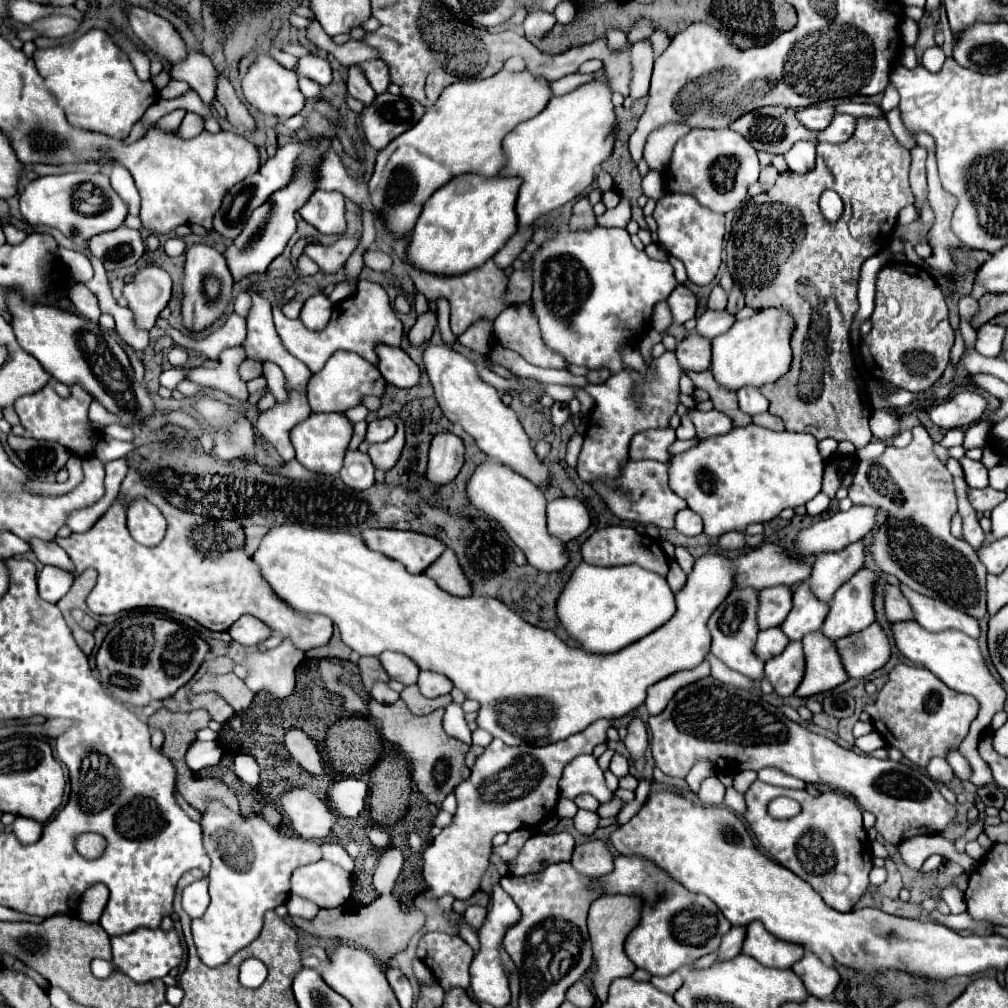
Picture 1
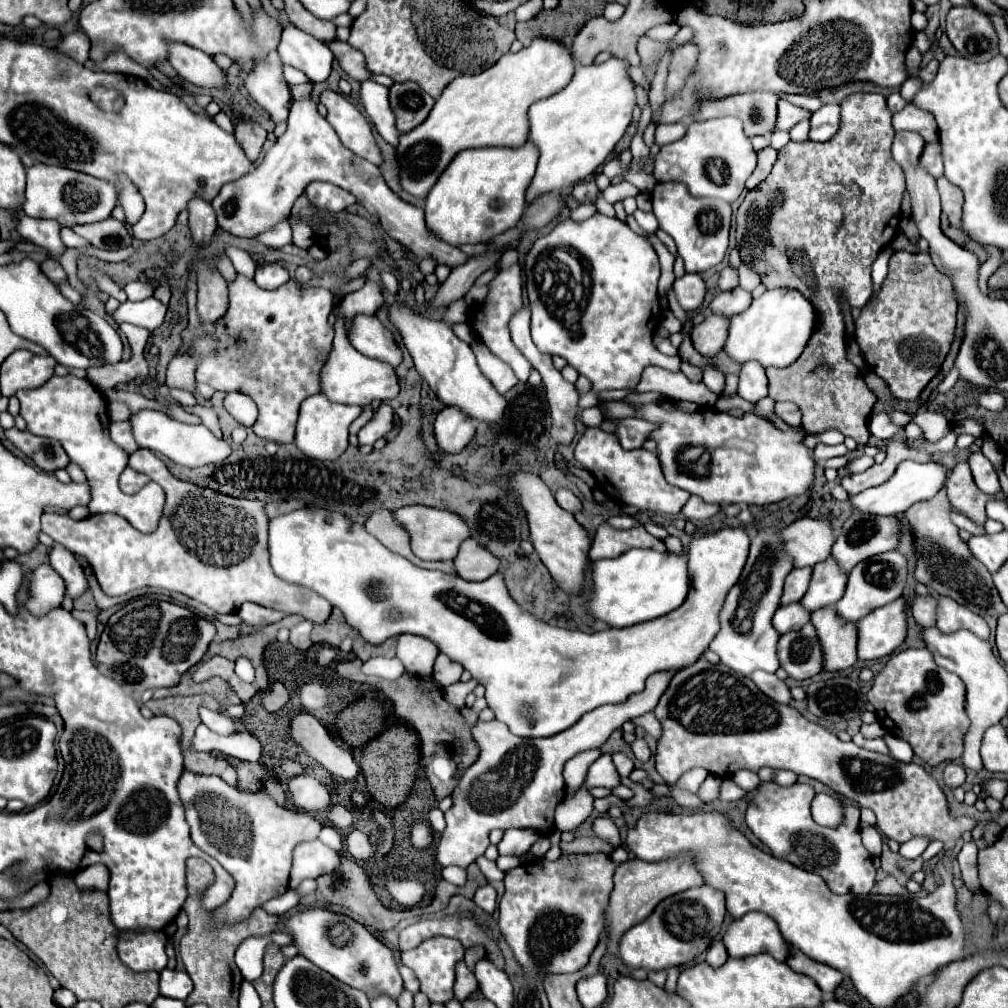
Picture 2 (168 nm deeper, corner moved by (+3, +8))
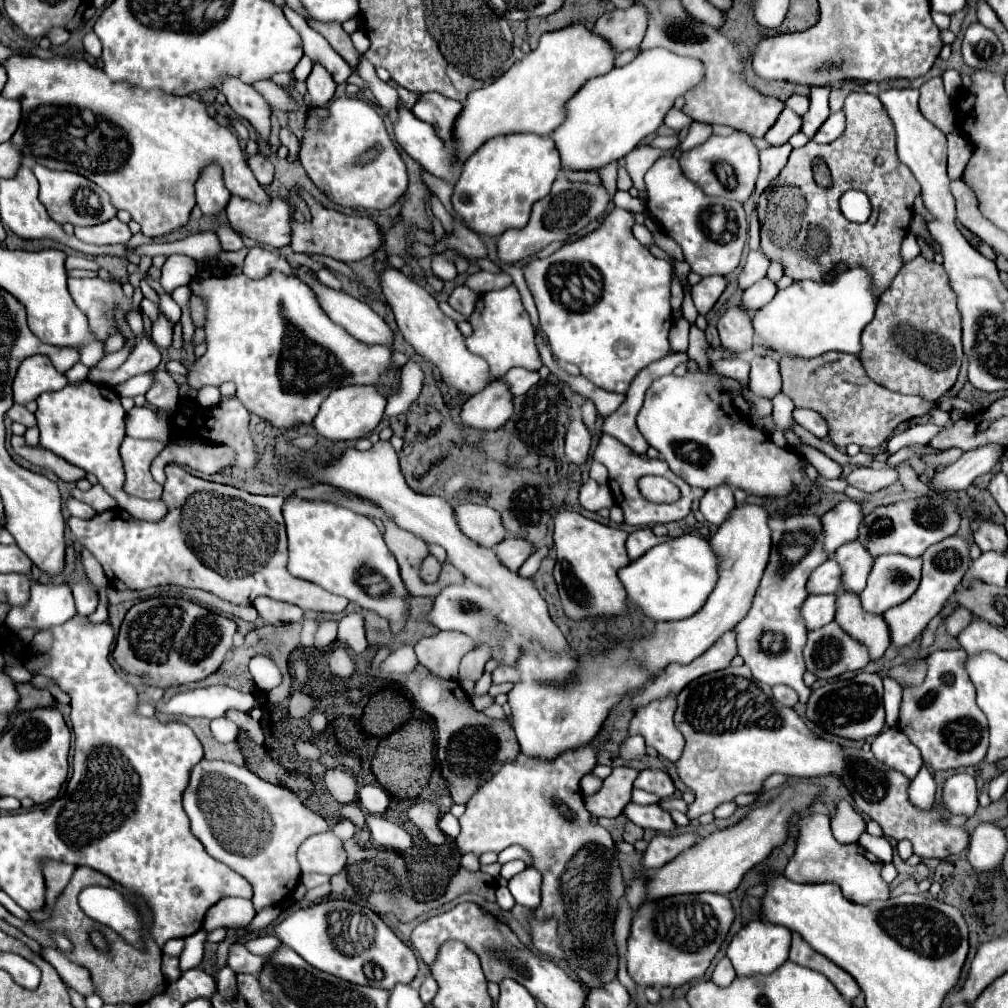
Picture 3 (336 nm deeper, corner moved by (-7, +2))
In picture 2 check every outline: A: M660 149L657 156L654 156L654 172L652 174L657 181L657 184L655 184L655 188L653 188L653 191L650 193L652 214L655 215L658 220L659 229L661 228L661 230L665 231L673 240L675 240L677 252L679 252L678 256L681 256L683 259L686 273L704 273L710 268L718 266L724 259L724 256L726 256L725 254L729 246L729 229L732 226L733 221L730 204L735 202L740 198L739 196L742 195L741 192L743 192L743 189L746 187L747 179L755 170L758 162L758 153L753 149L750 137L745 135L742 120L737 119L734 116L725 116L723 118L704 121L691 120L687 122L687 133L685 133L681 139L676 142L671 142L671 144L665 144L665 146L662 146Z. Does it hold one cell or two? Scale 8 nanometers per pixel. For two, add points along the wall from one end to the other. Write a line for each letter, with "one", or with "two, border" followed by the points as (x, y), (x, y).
A: two, border (657, 183), (659, 181), (681, 182), (693, 195), (724, 199), (730, 203)

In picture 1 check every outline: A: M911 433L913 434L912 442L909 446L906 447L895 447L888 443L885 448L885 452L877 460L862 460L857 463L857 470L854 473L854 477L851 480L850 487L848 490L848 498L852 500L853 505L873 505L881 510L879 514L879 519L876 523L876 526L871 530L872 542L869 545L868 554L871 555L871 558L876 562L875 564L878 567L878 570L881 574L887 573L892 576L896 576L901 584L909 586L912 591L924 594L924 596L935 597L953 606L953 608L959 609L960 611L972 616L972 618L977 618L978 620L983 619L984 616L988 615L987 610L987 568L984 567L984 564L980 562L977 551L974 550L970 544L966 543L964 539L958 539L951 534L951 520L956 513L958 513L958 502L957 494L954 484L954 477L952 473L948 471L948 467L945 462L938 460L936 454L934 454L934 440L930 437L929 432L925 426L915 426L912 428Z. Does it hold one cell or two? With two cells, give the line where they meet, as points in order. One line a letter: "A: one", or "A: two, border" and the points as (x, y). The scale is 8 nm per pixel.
A: one

